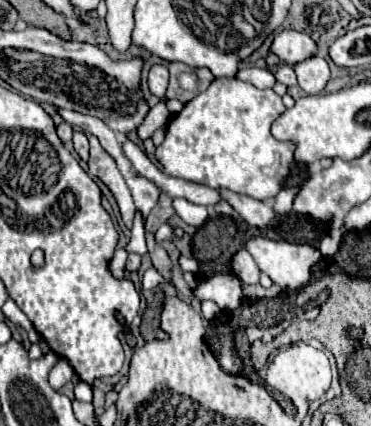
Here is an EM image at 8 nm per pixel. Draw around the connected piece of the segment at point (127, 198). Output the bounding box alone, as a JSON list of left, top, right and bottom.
[88,135,136,229]

